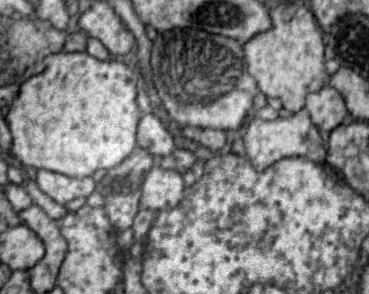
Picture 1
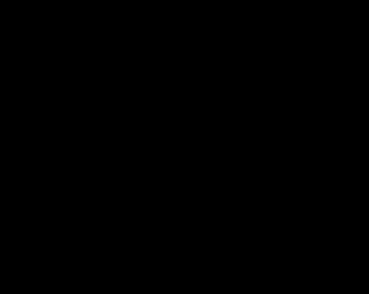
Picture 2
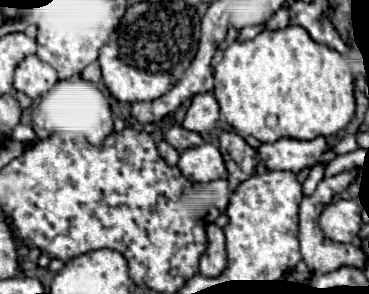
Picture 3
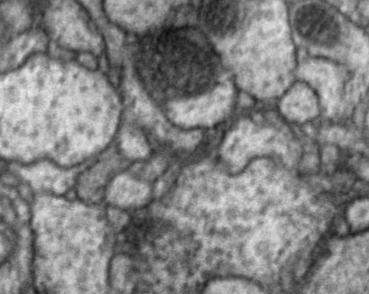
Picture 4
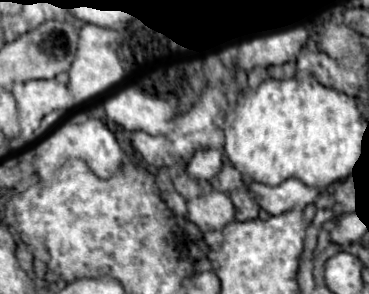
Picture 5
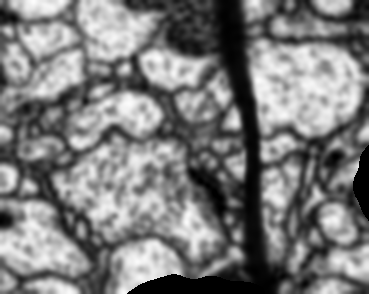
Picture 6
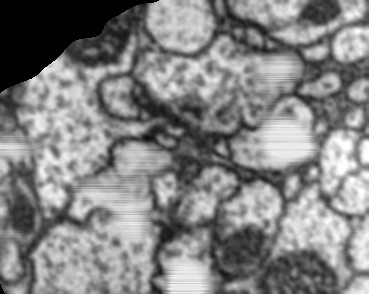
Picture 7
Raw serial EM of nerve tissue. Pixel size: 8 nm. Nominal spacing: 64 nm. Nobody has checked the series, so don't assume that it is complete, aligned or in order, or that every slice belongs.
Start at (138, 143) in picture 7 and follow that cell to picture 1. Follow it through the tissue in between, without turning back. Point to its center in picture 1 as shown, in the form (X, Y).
(162, 190)

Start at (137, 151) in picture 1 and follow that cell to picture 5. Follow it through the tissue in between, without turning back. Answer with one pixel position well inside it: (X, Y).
(247, 208)

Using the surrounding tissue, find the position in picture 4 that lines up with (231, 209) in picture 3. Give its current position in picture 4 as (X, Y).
(101, 235)

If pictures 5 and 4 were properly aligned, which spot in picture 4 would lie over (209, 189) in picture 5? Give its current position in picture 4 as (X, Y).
(129, 173)

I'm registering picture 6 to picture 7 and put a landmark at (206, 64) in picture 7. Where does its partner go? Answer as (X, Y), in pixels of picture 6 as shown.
(138, 218)

